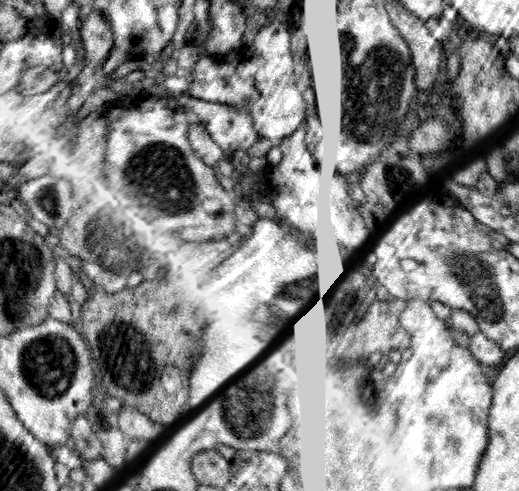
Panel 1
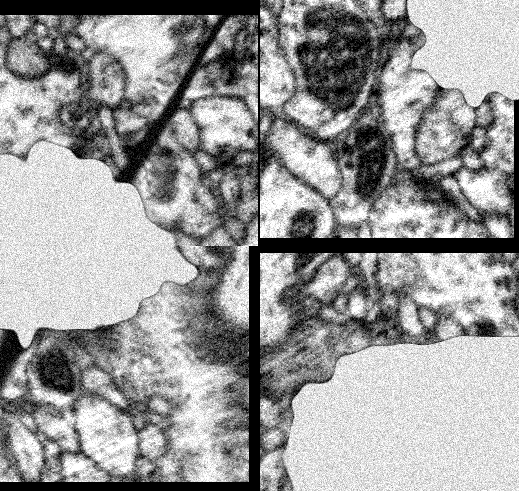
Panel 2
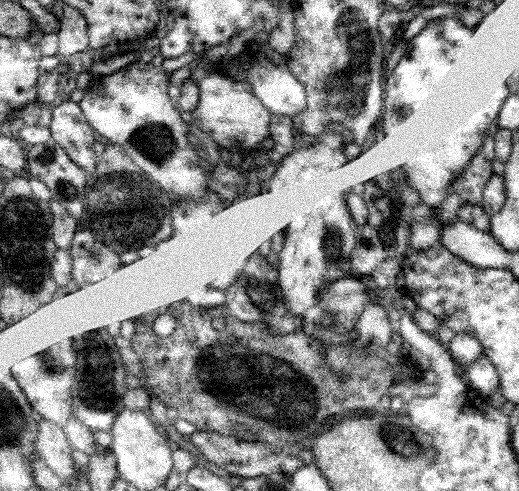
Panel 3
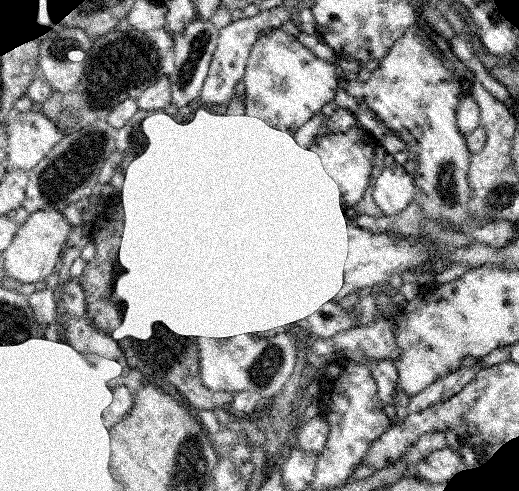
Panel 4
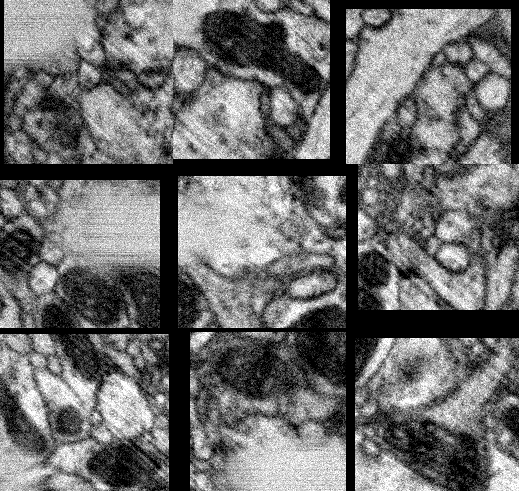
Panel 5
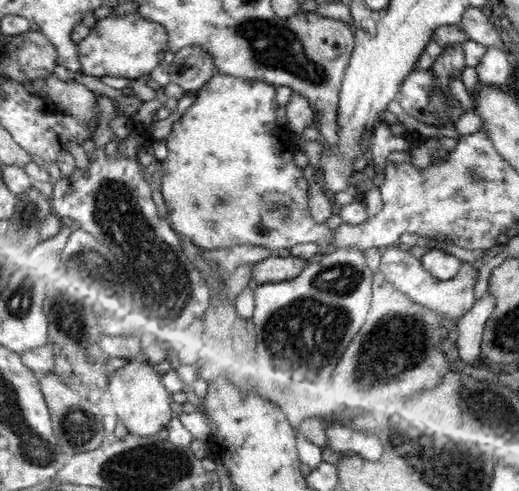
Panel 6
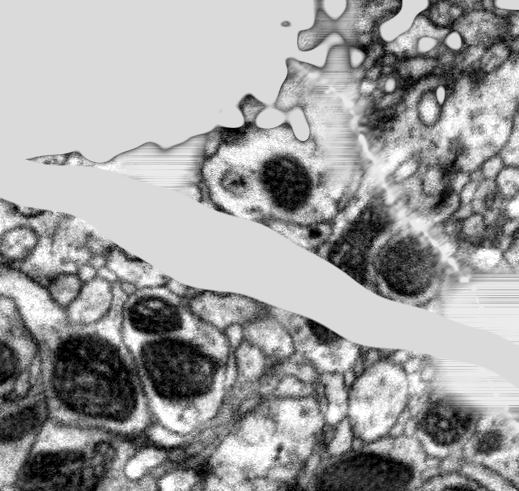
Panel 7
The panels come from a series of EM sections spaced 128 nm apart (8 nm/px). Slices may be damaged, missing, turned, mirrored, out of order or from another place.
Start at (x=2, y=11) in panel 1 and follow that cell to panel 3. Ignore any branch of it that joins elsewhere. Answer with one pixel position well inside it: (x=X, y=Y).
(x=11, y=21)

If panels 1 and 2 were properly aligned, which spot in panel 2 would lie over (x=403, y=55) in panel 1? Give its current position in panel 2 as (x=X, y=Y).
(x=368, y=32)

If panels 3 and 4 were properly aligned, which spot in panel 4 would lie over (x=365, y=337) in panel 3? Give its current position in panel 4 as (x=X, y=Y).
(x=254, y=361)

